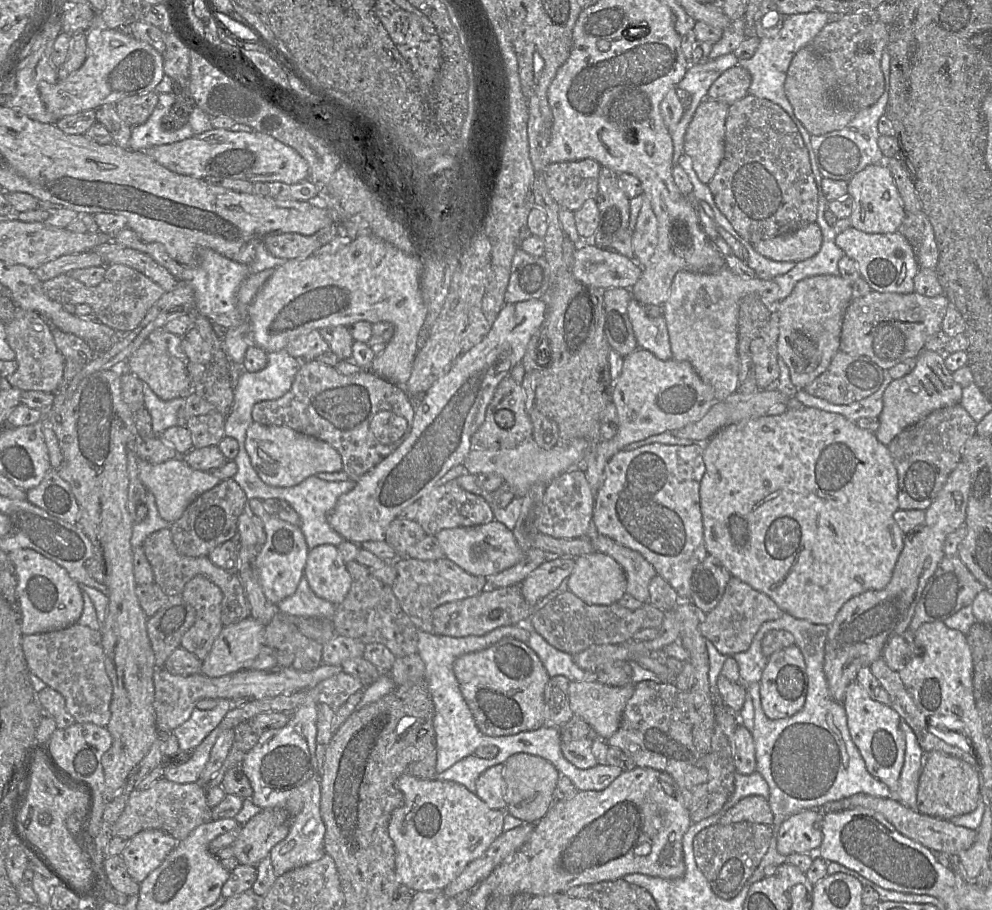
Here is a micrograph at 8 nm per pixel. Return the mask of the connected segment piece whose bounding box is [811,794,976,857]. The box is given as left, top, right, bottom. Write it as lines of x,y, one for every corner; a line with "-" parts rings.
856,794
847,798
827,803
821,808
811,810
820,810
822,814
827,814
855,808
866,808
880,813
900,834
923,845
937,855
958,857
959,853
971,847
976,838
976,830
957,827
949,820
923,815
916,810
911,810
903,806
901,803
888,798

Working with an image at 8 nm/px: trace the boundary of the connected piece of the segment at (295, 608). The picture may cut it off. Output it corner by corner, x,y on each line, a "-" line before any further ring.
303,576
296,591
278,604
280,613
297,617
331,619
336,606
318,597

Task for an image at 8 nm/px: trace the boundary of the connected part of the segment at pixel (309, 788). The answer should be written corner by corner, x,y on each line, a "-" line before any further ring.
313,777
300,789
300,792
303,797
302,811
292,820
286,838
276,844
269,853
277,876
318,861
326,854
324,849
326,827
320,812
321,785
319,777

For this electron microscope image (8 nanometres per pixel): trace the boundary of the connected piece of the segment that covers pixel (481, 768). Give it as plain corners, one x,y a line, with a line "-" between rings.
476,755
467,756
444,772
437,774
436,779
459,783
475,793
479,776
488,768
498,765
498,762
493,764
493,759
495,758
486,759

